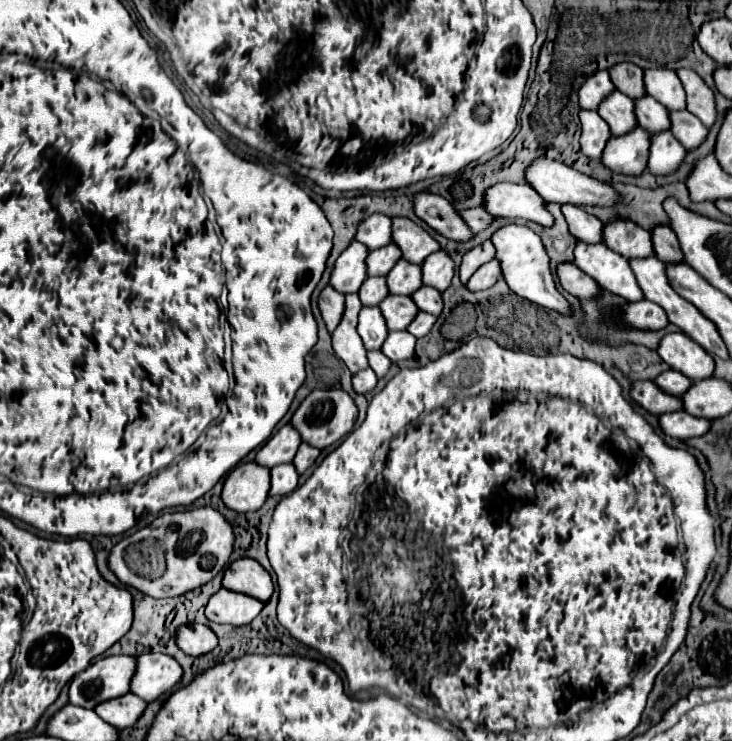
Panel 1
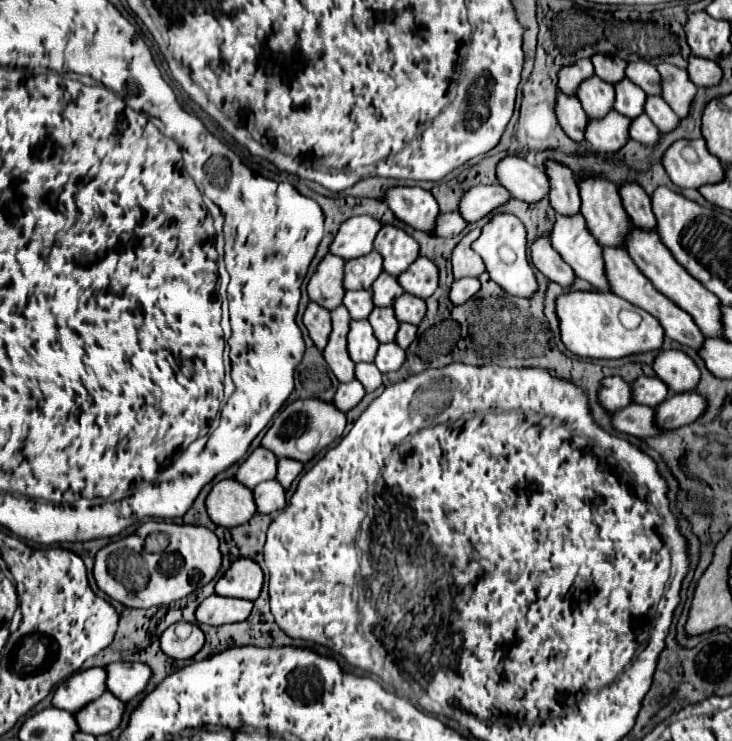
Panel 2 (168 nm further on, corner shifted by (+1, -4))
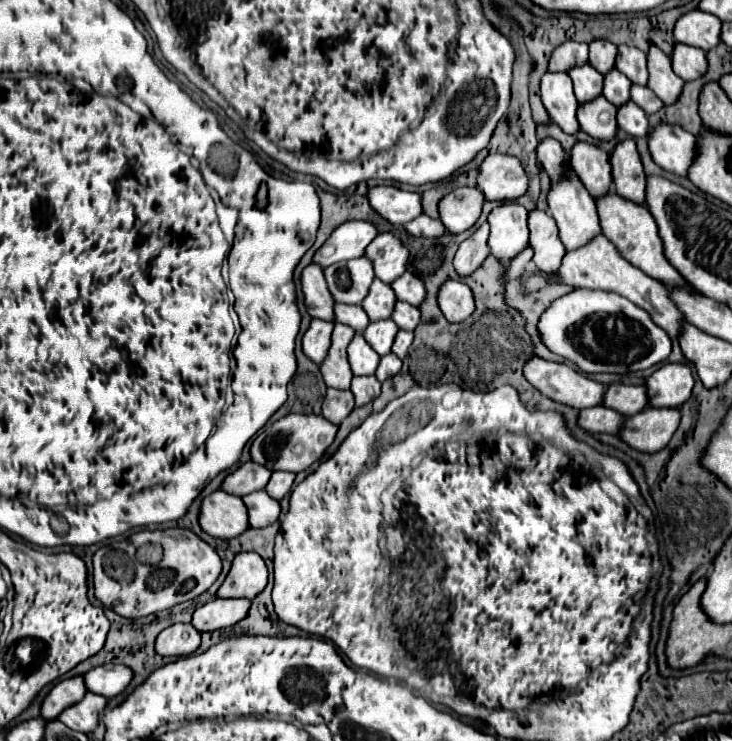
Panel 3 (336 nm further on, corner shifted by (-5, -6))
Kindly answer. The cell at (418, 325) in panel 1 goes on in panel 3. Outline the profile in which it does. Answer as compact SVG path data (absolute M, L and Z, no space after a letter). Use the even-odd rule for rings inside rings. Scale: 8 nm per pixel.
M399 331L397 333L397 339L393 343L393 353L399 355L401 359L405 359L411 343L413 343L413 331Z

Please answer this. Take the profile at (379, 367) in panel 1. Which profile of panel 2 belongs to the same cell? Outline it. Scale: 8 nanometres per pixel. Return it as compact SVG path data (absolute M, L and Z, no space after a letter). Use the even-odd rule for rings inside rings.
M357 363L355 365L355 379L361 381L367 393L375 391L381 385L381 373L373 363Z

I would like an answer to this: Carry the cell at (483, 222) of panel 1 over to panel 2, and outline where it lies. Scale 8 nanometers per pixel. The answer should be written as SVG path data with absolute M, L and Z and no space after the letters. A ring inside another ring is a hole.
M445 213L445 215L437 217L435 227L433 227L431 233L437 235L437 237L455 237L465 227L467 227L467 223L461 221L461 215L457 215L457 213Z

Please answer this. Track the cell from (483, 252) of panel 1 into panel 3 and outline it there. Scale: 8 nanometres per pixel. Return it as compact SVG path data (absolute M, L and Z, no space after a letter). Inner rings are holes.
M483 223L469 239L465 239L453 259L453 267L461 277L471 275L477 271L483 261L489 257L489 247L487 247L487 237L489 237L489 223Z

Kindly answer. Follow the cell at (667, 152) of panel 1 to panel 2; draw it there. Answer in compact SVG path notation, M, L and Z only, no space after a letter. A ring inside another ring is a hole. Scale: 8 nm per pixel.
M645 113L631 119L629 135L631 139L641 141L643 145L655 145L659 141L659 129L653 125L653 121L649 121L649 117L645 117Z

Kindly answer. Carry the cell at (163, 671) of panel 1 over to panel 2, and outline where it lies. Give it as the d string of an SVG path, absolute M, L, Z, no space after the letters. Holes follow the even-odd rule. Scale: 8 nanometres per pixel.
M109 663L105 673L107 691L121 701L129 701L141 693L151 677L151 669L145 663Z

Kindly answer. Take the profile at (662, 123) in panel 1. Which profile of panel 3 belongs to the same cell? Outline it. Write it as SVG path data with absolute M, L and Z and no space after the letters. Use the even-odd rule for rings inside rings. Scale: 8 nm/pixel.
M617 69L609 71L605 75L605 87L603 87L603 97L613 103L615 107L623 107L623 103L629 103L631 99L631 81Z

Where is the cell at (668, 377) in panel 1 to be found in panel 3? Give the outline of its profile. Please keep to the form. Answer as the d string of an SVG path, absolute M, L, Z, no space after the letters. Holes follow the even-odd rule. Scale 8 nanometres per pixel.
M613 383L603 399L603 405L631 417L639 411L643 411L649 405L649 395L645 385L623 385Z

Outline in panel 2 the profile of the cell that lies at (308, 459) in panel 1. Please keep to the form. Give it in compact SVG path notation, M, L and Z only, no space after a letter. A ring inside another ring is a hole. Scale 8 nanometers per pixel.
M279 459L277 461L277 481L285 487L285 489L289 489L289 485L293 483L293 479L301 473L301 469L303 469L303 465L299 463L299 461L293 461L293 459Z

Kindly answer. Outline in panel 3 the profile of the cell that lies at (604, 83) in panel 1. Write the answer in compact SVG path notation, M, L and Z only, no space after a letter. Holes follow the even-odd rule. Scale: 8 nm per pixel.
M563 43L553 51L549 61L549 71L569 71L571 67L579 67L587 61L589 57L585 43Z

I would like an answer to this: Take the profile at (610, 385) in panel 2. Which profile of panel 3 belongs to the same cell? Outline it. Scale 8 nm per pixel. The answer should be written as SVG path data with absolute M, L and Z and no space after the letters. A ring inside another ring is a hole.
M533 357L527 361L525 377L545 397L557 403L571 405L575 409L601 405L603 391L607 391L607 385L585 377L581 371L575 371L569 365L545 361L541 357Z

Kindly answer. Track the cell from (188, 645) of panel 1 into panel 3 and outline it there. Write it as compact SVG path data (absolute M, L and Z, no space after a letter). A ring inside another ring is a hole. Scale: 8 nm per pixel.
M175 623L159 633L155 651L159 655L167 655L167 657L185 657L185 655L195 653L199 649L199 645L201 645L201 633L195 631L195 627ZM183 631L189 633L187 639L183 639Z

